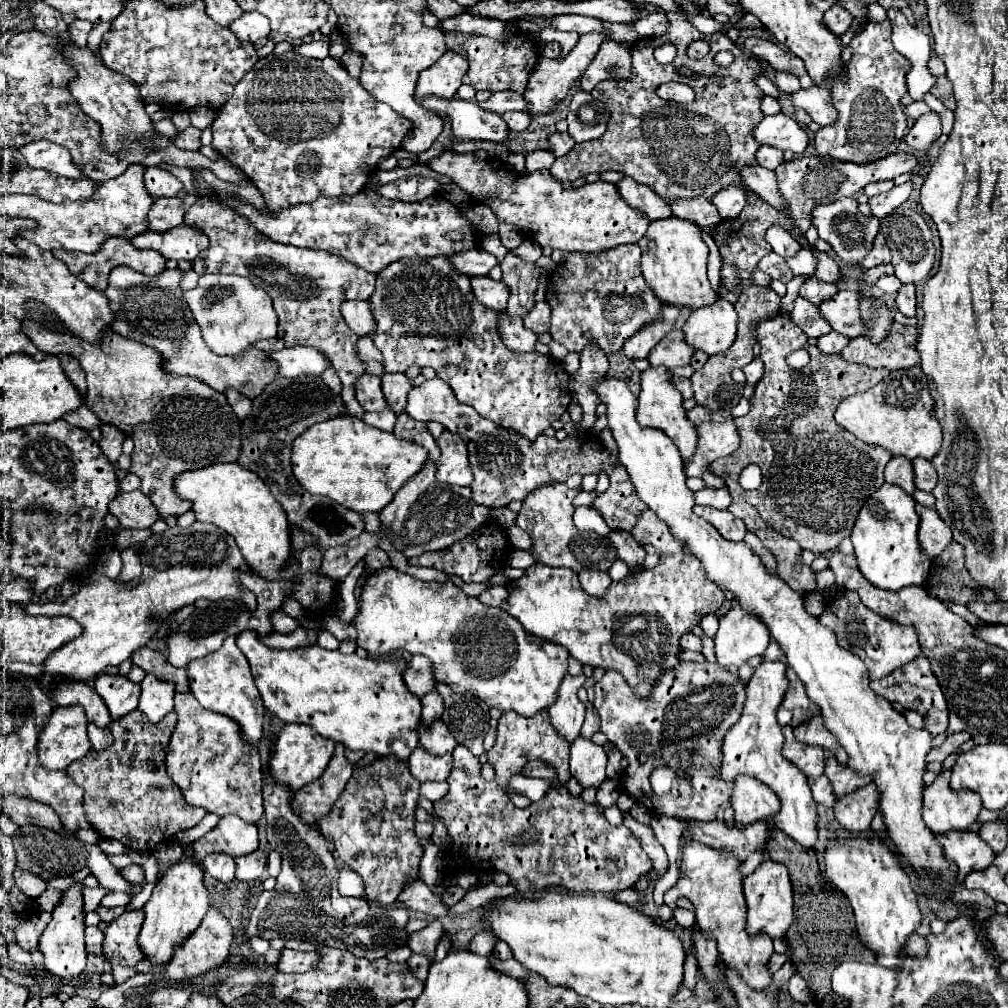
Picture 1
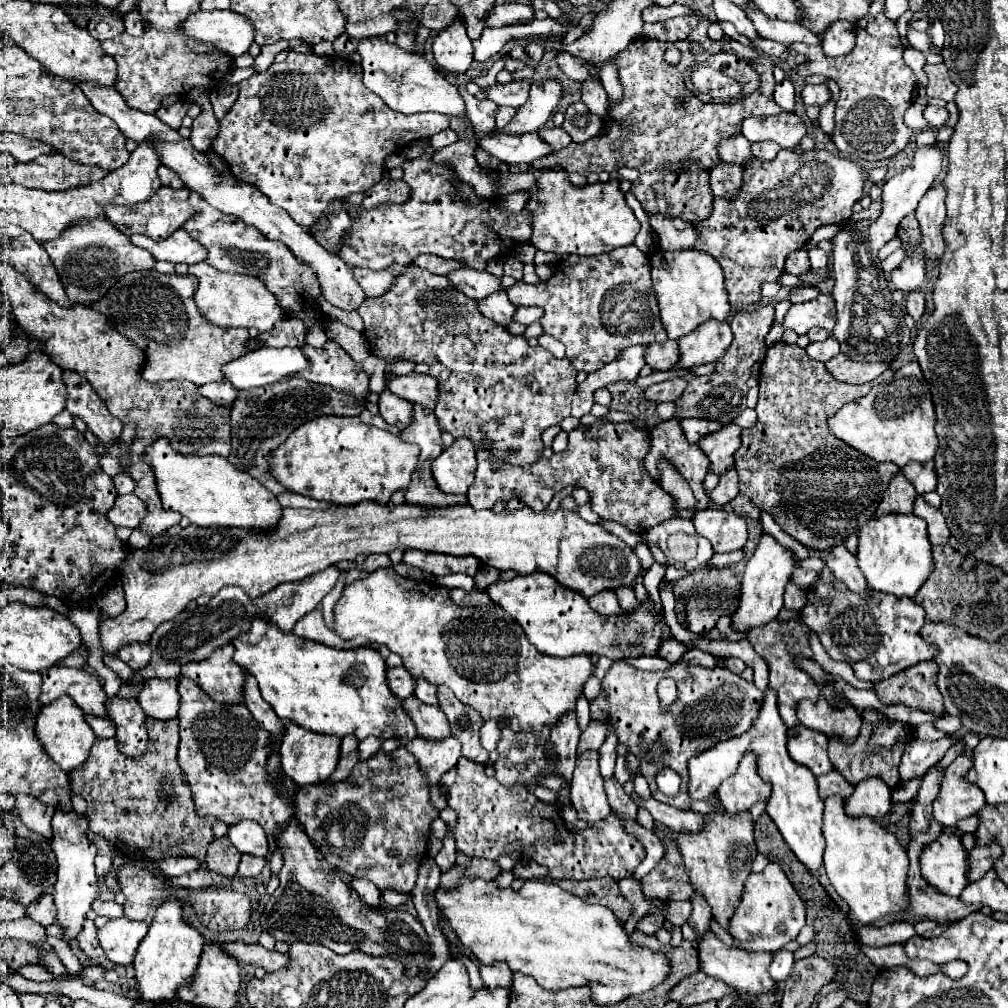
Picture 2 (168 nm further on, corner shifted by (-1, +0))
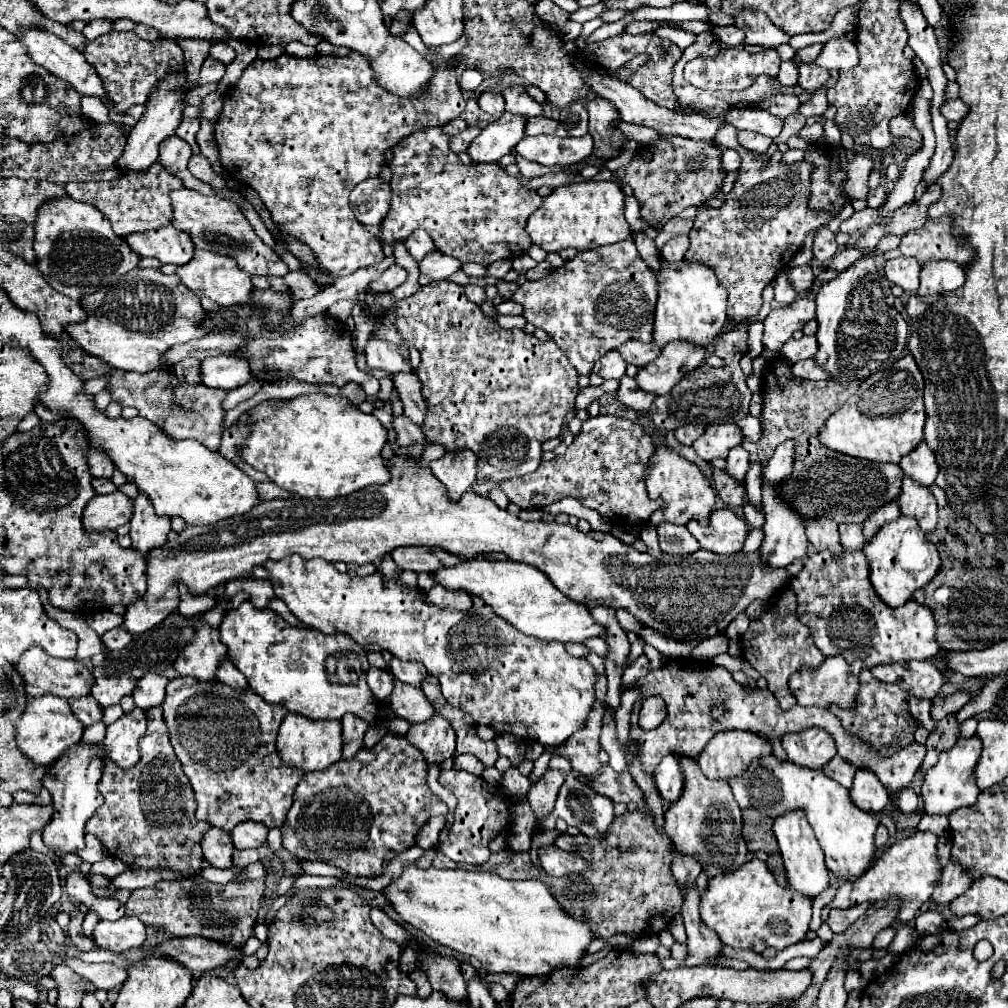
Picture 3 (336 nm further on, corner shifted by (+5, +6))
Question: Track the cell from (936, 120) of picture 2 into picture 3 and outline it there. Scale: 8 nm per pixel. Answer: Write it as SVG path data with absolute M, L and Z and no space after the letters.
M947 100L941 108L943 116L947 120L955 120L955 122L961 122L961 118L965 118L965 114L969 112L969 106L965 106L965 102L961 100Z

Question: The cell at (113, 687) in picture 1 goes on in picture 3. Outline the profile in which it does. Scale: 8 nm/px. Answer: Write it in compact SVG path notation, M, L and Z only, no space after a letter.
M137 708L107 726L107 736L103 744L109 750L109 758L119 768L127 770L139 762L139 738L145 734L145 726L145 712Z

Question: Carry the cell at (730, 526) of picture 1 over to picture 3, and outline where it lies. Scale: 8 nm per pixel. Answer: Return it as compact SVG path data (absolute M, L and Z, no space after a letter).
M713 510L709 526L701 526L693 520L687 524L687 528L703 550L715 554L737 554L749 534L747 524L731 510Z

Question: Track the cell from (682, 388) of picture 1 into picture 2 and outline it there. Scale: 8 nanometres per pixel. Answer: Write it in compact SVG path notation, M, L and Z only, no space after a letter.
M673 378L673 380L665 380L661 384L653 384L645 390L645 396L651 398L653 402L675 402L683 390L685 390L685 380L683 378Z

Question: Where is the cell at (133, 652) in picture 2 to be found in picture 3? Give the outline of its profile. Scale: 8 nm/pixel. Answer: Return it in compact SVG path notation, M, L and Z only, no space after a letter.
M113 628L113 630L105 632L101 636L101 640L109 650L121 650L131 642L131 634L125 628Z

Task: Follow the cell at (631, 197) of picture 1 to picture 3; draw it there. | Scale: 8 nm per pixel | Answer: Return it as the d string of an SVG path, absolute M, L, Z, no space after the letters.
M677 236L677 238L673 238L671 242L667 242L663 246L661 256L667 262L681 262L685 252L687 252L687 248L689 248L689 238L687 236Z

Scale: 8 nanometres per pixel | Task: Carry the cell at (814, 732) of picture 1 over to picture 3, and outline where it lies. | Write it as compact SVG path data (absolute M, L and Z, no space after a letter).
M827 656L817 670L799 670L789 678L789 686L795 692L795 698L801 706L819 706L827 708L831 704L837 704L841 708L853 708L855 694L859 688L859 672L861 672L861 662L849 664L845 658L839 656Z

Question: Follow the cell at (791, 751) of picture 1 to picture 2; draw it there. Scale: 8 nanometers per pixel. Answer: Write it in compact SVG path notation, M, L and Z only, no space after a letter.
M799 724L787 730L787 740L789 756L797 764L807 766L815 776L833 770L833 764L827 758L827 736L823 736L823 732L815 732Z

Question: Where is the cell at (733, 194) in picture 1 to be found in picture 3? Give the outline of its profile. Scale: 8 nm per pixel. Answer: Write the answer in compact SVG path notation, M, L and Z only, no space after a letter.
M725 150L723 152L723 168L727 172L733 172L741 166L741 156L735 152L735 150Z

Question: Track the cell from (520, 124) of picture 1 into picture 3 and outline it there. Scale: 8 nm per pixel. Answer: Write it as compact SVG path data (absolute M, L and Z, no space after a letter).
M483 92L479 98L477 98L477 104L479 104L479 108L483 110L483 112L487 112L487 114L491 114L491 116L499 116L499 114L503 114L503 106L505 106L505 102L503 102L503 96L501 96L501 92Z

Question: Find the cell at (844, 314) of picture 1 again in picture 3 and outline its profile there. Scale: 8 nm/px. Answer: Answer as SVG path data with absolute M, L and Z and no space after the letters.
M797 298L793 304L775 308L763 320L763 346L779 352L781 346L793 336L795 330L801 330L805 322L815 318L815 302L809 298Z

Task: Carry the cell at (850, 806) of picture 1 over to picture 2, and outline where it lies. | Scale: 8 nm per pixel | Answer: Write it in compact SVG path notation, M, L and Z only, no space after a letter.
M869 778L855 786L855 792L845 800L845 812L851 818L869 816L881 820L891 810L891 790L883 780Z

